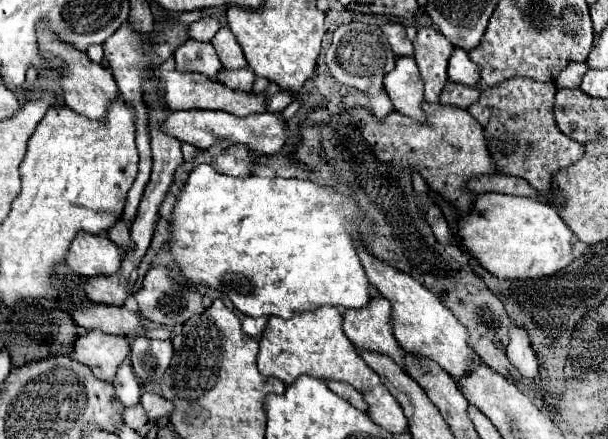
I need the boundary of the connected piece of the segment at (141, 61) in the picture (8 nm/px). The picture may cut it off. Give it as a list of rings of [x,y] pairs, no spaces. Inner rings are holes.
[[[125,22],[125,24],[123,24],[111,38],[107,38],[107,42],[103,44],[103,48],[105,48],[105,60],[109,62],[109,68],[111,68],[113,76],[115,76],[115,82],[117,82],[117,86],[119,86],[119,92],[121,92],[121,96],[125,98],[125,102],[133,104],[135,114],[137,114],[137,122],[135,122],[135,124],[137,124],[139,174],[137,174],[137,178],[135,178],[135,182],[133,182],[133,186],[131,186],[131,190],[129,190],[127,204],[125,204],[125,210],[123,210],[123,216],[121,216],[121,220],[123,220],[125,224],[131,224],[131,220],[135,218],[137,206],[139,206],[139,200],[141,200],[141,194],[143,194],[143,190],[145,190],[145,186],[147,186],[147,182],[149,182],[149,174],[151,174],[151,148],[149,148],[149,134],[147,134],[147,106],[145,106],[143,96],[141,96],[141,86],[143,86],[147,74],[153,72],[153,70],[157,70],[157,68],[175,52],[175,48],[181,44],[181,42],[179,42],[179,34],[181,34],[181,32],[185,32],[183,26],[165,28],[161,34],[157,34],[155,44],[145,44],[145,42],[139,38],[139,34],[135,34],[135,32],[131,30],[131,24]]]

